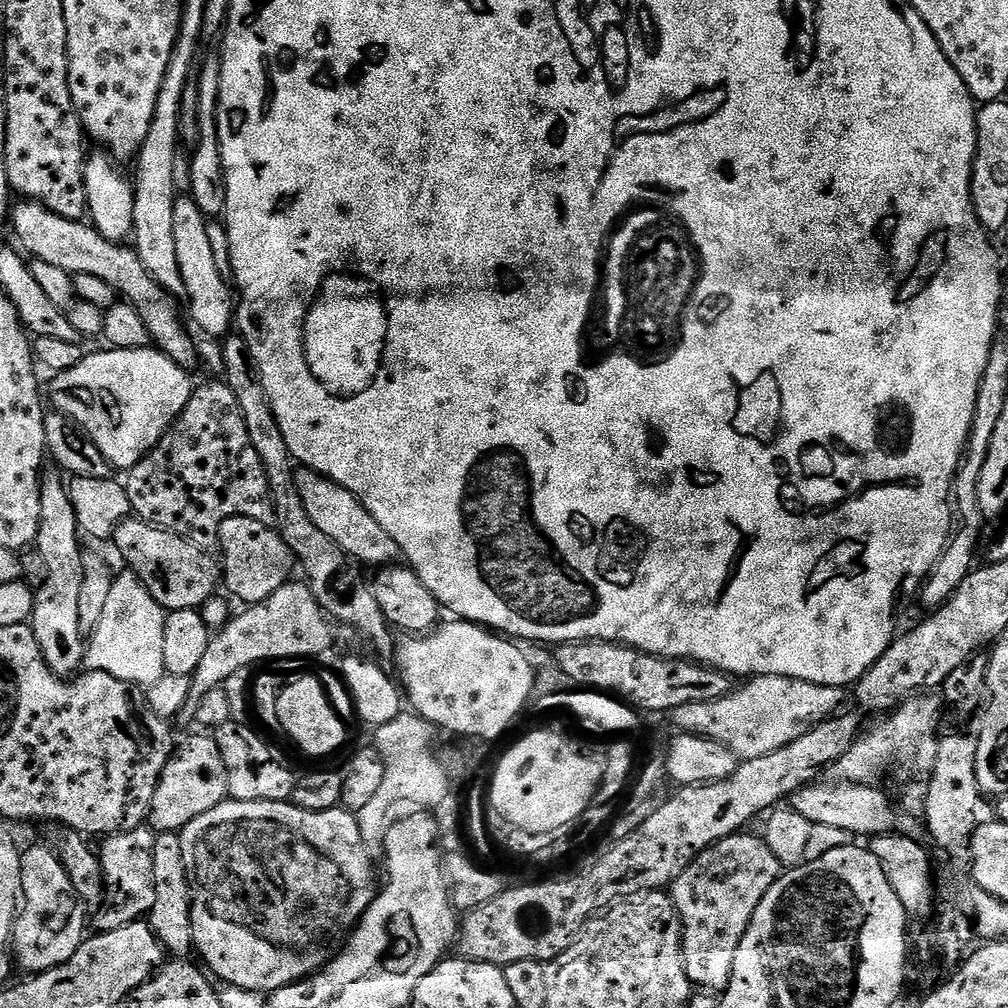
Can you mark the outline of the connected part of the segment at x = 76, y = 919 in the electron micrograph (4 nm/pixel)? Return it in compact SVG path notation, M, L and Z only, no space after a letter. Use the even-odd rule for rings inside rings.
M44 844L24 848L20 857L22 866L22 903L18 909L16 925L12 928L10 951L15 963L24 974L45 972L74 958L74 950L86 939L85 905L81 904L70 882L70 874L62 866L59 855Z

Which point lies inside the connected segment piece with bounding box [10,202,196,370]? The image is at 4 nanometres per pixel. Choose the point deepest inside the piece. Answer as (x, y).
(75, 246)

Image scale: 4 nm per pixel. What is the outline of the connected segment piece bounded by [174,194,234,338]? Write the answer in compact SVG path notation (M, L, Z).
M177 195L174 206L174 242L178 242L178 266L182 270L188 312L206 335L224 338L229 335L234 324L234 292L214 262L214 250L211 249L210 238L206 234L208 226L209 221L198 210L191 195Z

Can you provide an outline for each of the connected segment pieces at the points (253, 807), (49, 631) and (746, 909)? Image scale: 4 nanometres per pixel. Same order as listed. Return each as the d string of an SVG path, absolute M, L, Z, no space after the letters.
M231 798L222 801L218 806L214 806L214 810L206 810L206 814L198 814L198 818L194 818L194 822L190 822L184 828L180 829L178 833L180 837L180 845L182 846L182 866L186 866L186 874L188 875L188 889L192 892L192 929L194 930L194 938L192 943L195 951L200 952L202 959L208 963L207 971L211 973L217 981L222 981L225 985L232 985L234 987L243 988L248 992L255 992L261 994L271 994L280 988L285 988L288 984L296 984L299 980L305 980L307 976L313 976L314 973L324 968L333 955L339 953L340 949L348 942L348 937L352 934L352 929L359 924L360 919L366 914L366 910L372 905L373 900L378 895L378 884L376 888L376 872L372 869L372 860L370 857L370 849L364 844L362 834L360 833L359 819L353 813L345 810L343 807L331 808L330 810L302 810L297 804L279 800L278 802L246 802L245 800L233 800Z
M45 471L40 481L39 502L42 513L34 551L40 556L44 574L34 594L35 606L32 609L30 627L52 672L56 676L68 678L81 669L86 658L84 633L78 626L79 591L82 590L84 575L82 547L78 544L80 531L65 477L59 471L51 471Z
M739 832L709 847L671 885L670 895L684 928L683 962L695 987L727 988L734 956L754 910L781 874L782 865L765 839Z

